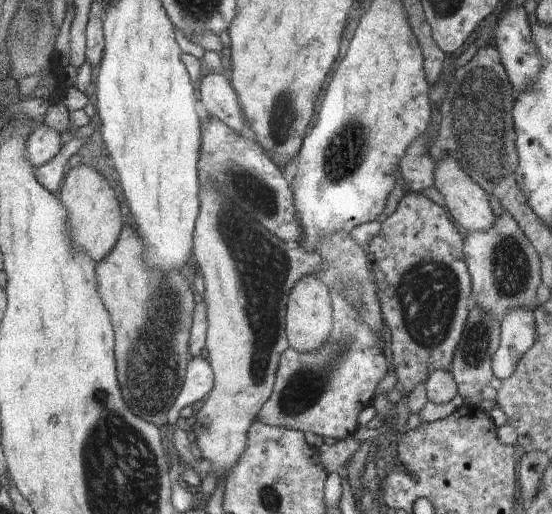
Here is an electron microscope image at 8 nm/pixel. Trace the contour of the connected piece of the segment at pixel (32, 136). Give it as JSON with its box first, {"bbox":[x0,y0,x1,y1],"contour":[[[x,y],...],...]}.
{"bbox":[26,123,64,168],"contour":[[[42,123],[29,134],[26,156],[34,168],[38,168],[61,151],[64,141],[61,132]]]}

